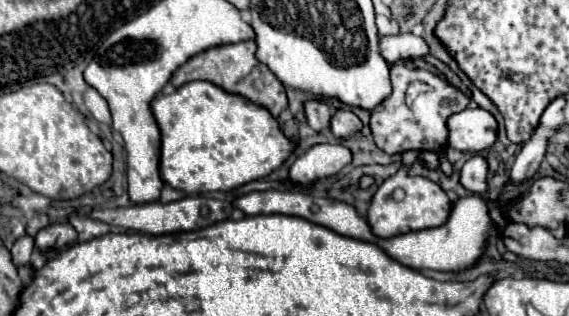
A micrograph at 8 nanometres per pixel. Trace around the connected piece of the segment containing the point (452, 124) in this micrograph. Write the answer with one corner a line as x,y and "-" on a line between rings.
465,108
449,116
447,132
447,148
459,152
481,152
493,146
497,122
487,110

